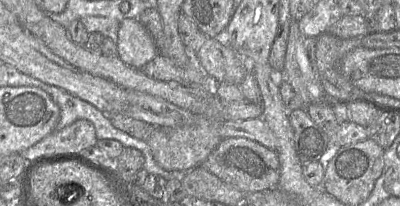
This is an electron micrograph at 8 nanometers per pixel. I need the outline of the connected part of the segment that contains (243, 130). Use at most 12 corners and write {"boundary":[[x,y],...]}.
{"boundary":[[262,118],[223,121],[222,139],[242,137],[275,152],[277,140]]}

